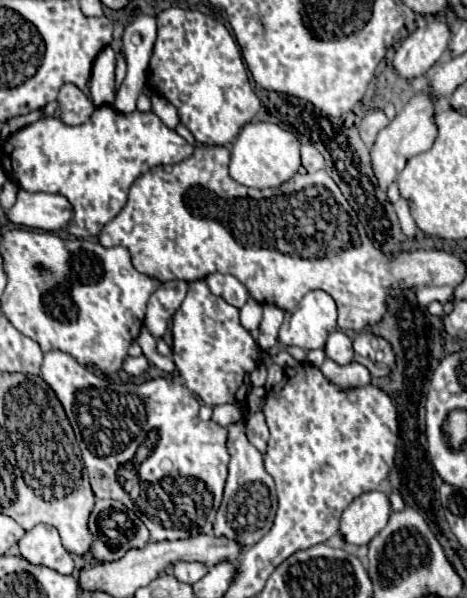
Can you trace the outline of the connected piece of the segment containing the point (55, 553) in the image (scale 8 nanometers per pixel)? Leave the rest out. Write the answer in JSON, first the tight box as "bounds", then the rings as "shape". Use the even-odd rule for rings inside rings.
{"bounds":[18,525,74,575],"shape":[[[36,525],[32,531],[26,531],[18,547],[22,557],[34,565],[44,565],[64,575],[70,575],[74,569],[72,557],[52,525]]]}

